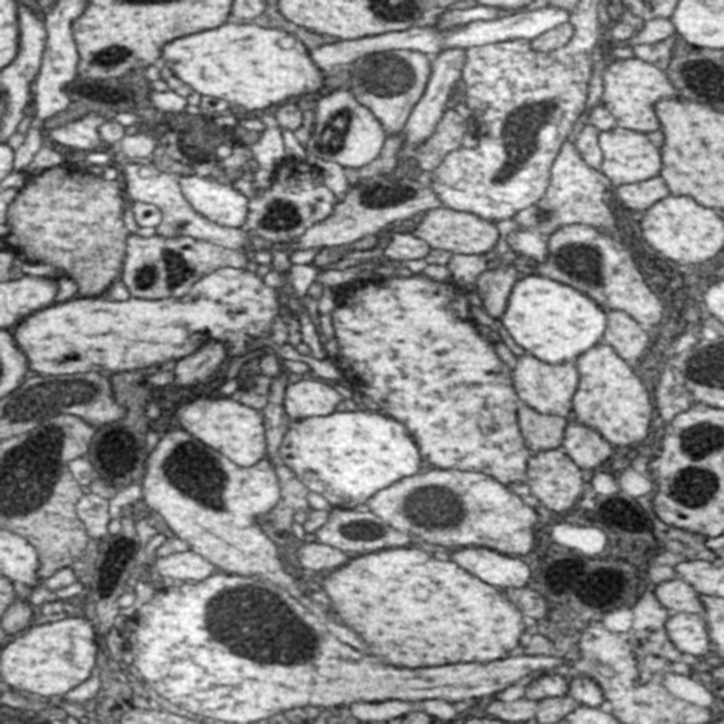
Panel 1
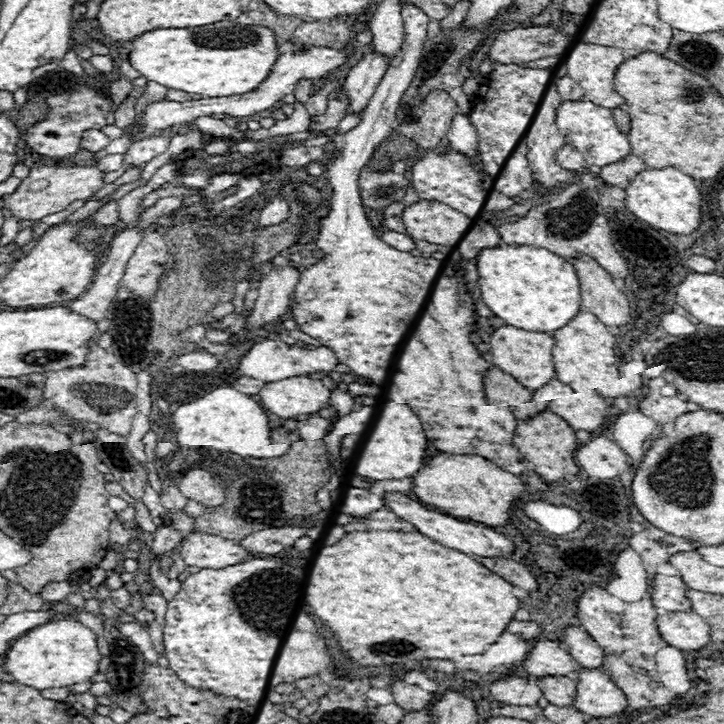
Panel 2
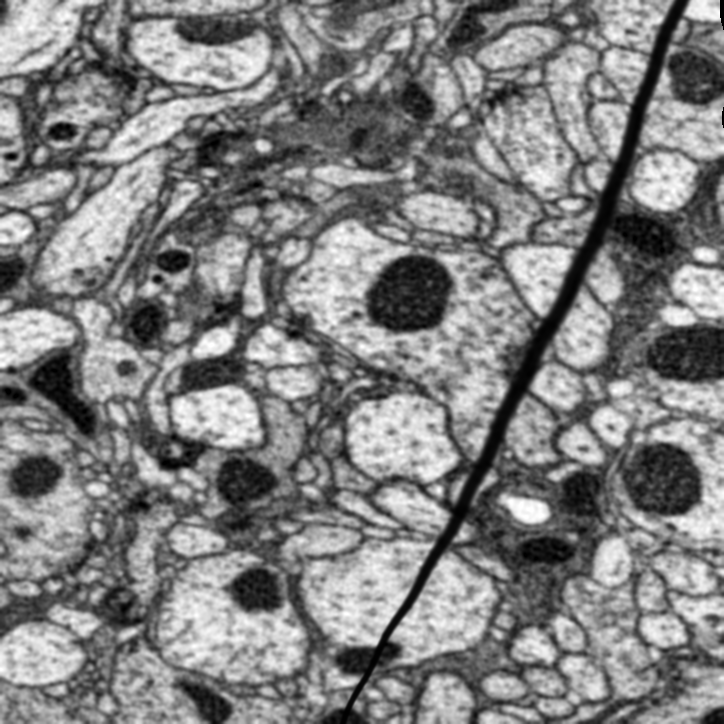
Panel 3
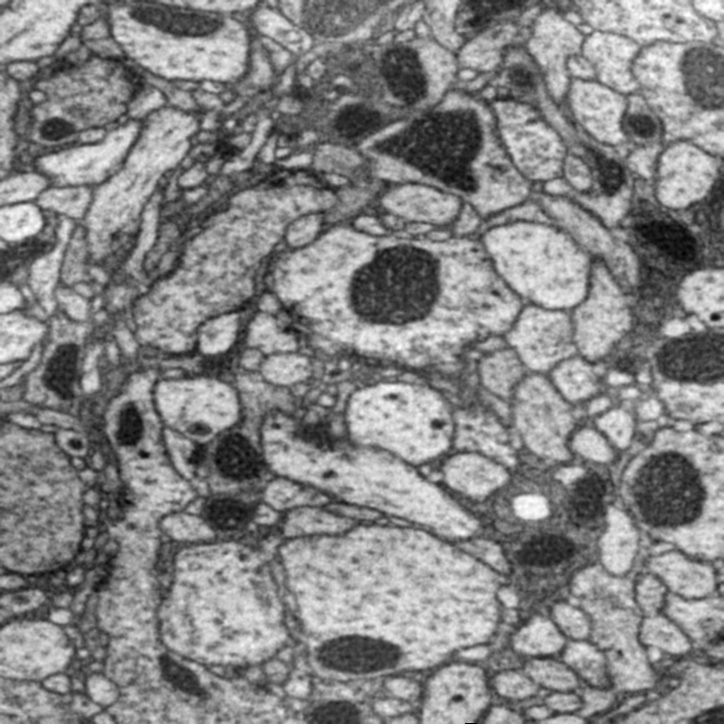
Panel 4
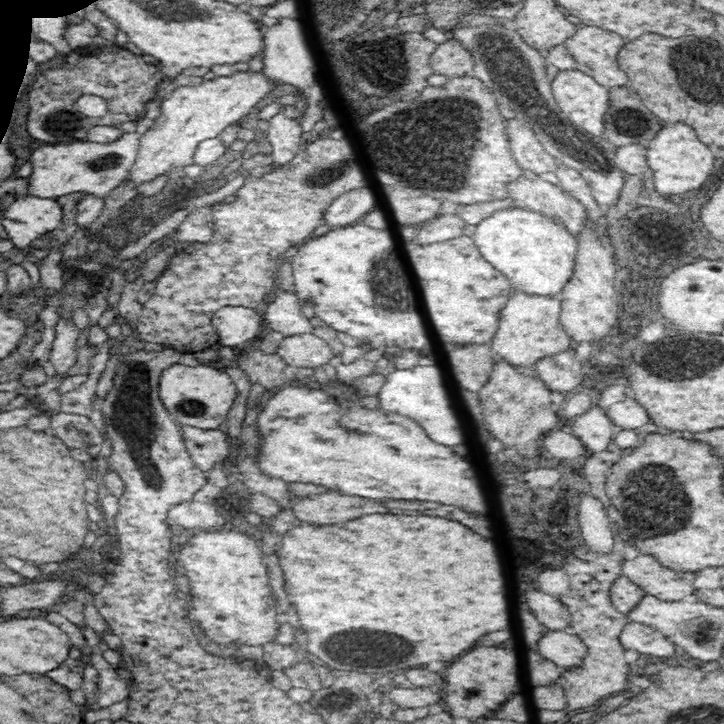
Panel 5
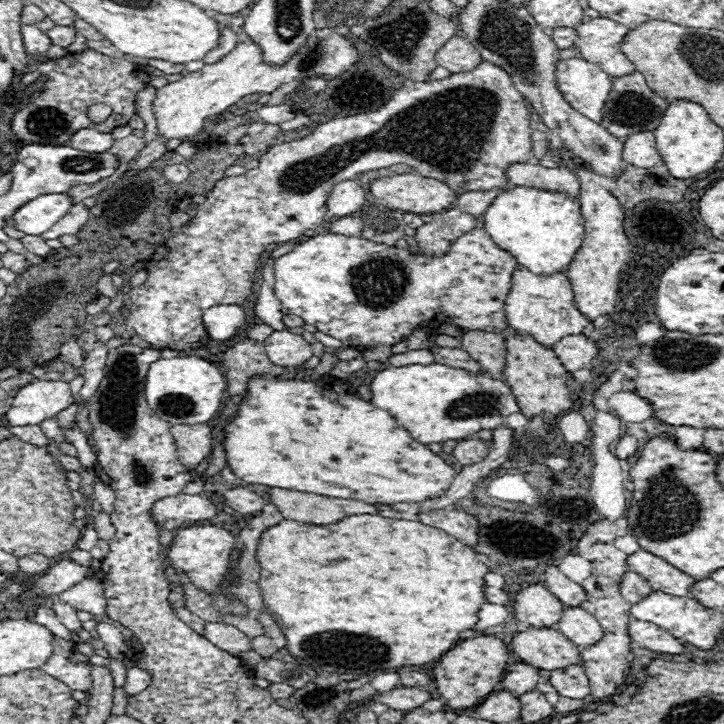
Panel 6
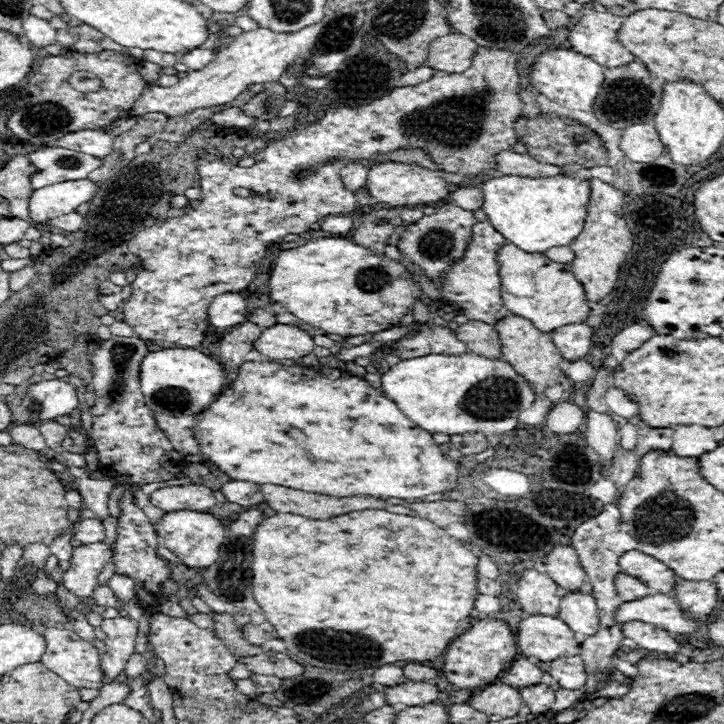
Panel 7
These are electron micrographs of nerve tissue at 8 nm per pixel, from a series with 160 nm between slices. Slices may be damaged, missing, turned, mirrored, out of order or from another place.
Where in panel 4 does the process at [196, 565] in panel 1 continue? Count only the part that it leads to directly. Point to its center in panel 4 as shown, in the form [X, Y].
[187, 529]

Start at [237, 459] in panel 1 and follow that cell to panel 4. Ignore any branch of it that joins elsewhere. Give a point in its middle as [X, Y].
[202, 409]

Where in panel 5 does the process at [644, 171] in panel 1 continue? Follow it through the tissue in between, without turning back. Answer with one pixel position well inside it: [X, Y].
[585, 101]

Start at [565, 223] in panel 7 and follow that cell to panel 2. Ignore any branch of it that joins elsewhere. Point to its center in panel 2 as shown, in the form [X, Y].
[532, 288]

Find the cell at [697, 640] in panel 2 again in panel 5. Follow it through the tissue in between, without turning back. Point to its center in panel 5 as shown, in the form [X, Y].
[647, 641]

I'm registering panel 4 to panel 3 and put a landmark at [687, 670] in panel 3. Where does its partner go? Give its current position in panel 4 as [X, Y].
[692, 672]

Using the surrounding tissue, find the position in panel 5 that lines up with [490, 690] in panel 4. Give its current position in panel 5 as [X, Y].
[511, 684]

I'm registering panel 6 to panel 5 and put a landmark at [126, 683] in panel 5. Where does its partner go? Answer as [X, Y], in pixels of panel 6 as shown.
[120, 685]

